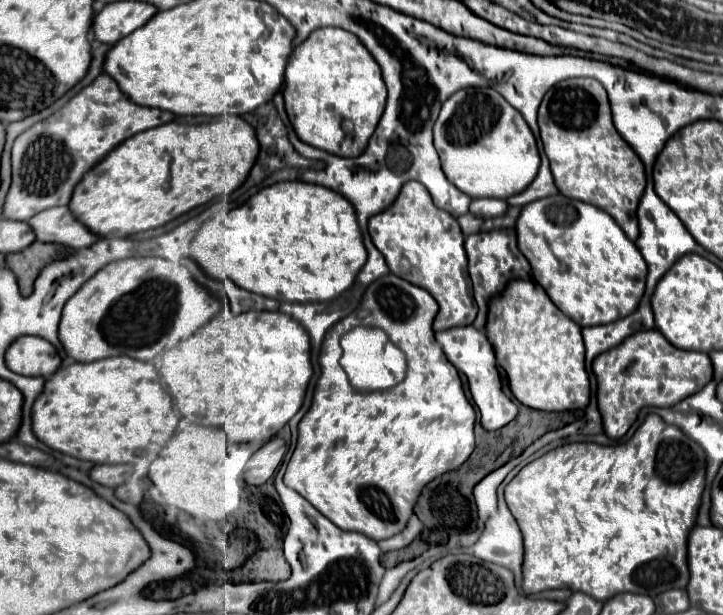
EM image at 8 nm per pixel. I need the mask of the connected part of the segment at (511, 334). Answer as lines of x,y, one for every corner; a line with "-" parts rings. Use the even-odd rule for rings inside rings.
513,280
489,302
485,332
495,348
497,362
509,378
513,396
535,410
565,412
587,408
591,382
585,370
581,326
569,320
533,280

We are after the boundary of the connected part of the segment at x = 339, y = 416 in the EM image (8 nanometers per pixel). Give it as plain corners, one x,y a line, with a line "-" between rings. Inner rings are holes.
387,274
369,284
359,308
327,332
319,358
321,376
315,388
313,404
299,422
297,448
285,470
285,484
307,498
323,516
327,516
341,530
365,534
375,542
399,534
413,516
421,490
431,480
459,468
475,448
475,410
465,398
461,378
449,360
445,360
445,354
441,352
431,328
437,310
439,306
427,290
413,286
395,274
-
355,326
381,328
405,354
407,372
403,382
387,390
357,390
349,382
339,364
339,340

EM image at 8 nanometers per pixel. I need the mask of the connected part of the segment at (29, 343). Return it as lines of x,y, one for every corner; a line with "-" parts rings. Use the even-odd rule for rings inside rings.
21,336
7,354
7,366
21,376
51,376
61,366
61,356
53,344
39,336

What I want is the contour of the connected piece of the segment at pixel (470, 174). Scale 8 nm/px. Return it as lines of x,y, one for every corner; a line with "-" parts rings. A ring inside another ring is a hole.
495,88
455,92
435,122
435,148
451,184
471,198
509,198
523,192
537,176
541,158
525,118

